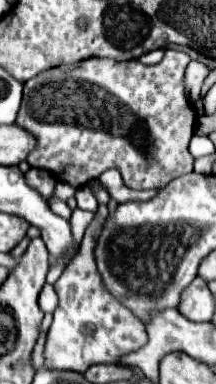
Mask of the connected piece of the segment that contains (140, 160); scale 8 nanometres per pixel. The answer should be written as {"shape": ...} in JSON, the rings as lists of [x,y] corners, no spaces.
{"shape":[[[167,49],[163,61],[157,63],[157,65],[143,65],[141,61],[115,61],[115,59],[107,59],[107,57],[89,57],[89,59],[79,61],[73,67],[59,65],[59,67],[51,67],[47,71],[41,71],[39,75],[31,77],[29,81],[23,83],[23,103],[21,103],[21,109],[19,109],[19,115],[17,115],[17,123],[23,129],[33,131],[33,135],[37,137],[37,147],[31,153],[31,157],[27,157],[27,163],[31,167],[51,171],[59,181],[65,181],[65,183],[69,183],[75,189],[83,187],[85,183],[89,183],[93,179],[99,179],[99,175],[103,171],[107,171],[107,169],[117,169],[121,173],[121,177],[123,177],[123,183],[129,189],[163,189],[173,179],[191,173],[193,171],[193,157],[187,151],[187,145],[189,145],[189,141],[193,137],[197,115],[195,115],[193,105],[189,103],[189,99],[185,95],[185,83],[183,83],[185,67],[189,65],[189,61],[191,61],[191,57],[187,53],[175,51],[175,49]]]}

